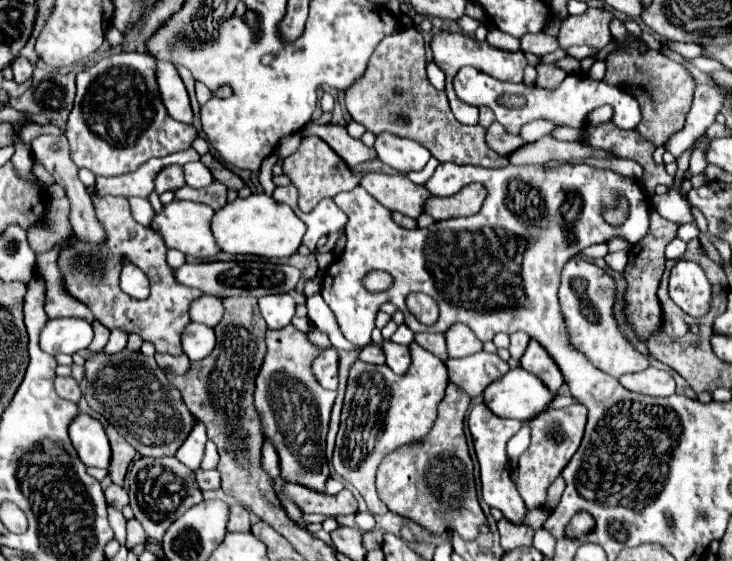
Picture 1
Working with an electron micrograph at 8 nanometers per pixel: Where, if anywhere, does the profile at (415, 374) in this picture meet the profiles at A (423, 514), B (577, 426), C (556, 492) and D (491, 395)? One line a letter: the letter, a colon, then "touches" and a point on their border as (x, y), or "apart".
A: touches (404, 447)
B: apart
C: apart
D: apart

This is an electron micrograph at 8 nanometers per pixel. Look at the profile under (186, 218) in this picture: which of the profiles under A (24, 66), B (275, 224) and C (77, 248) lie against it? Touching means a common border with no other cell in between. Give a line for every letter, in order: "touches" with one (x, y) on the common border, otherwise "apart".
A: apart
B: touches (211, 232)
C: touches (159, 236)

